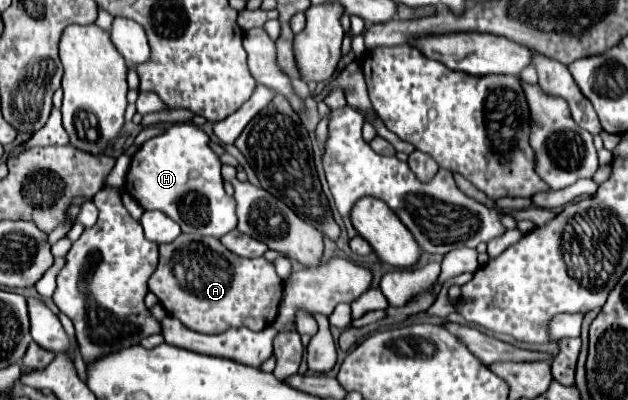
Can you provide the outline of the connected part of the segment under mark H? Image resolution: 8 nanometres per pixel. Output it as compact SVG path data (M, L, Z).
M173 123L163 135L145 141L139 147L139 151L133 155L133 161L125 179L125 191L131 197L135 197L143 209L157 209L157 211L163 211L167 217L175 219L183 233L209 235L219 239L237 227L235 199L229 197L223 189L221 159L209 147L207 133L195 127L193 123Z

